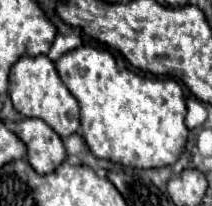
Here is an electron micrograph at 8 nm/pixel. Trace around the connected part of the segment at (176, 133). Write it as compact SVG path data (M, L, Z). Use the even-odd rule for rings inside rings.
M85 44L63 54L55 66L79 102L79 132L97 158L129 168L163 168L179 160L189 128L185 126L185 96L175 78L137 74L119 66L109 50Z

